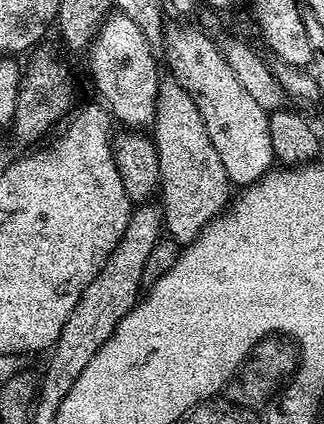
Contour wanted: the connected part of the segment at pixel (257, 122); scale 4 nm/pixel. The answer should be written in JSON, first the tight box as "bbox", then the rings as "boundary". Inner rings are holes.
{"bbox":[162,26,273,186],"boundary":[[[196,26],[169,27],[162,60],[172,71],[169,72],[171,79],[184,87],[186,94],[193,99],[231,183],[247,186],[261,180],[273,167],[272,121],[269,112],[258,106],[253,96],[238,82],[237,75],[227,65],[221,45],[216,45],[208,36],[211,35],[207,31]]]}

